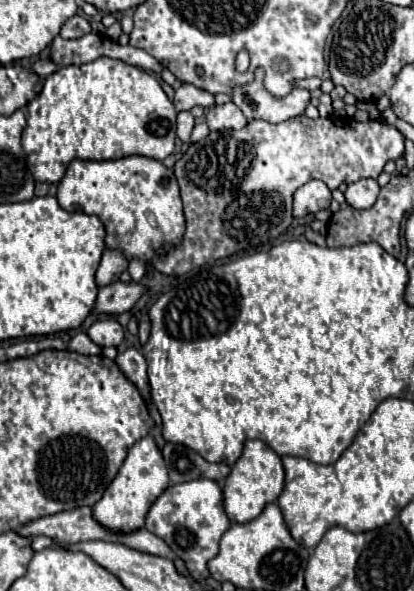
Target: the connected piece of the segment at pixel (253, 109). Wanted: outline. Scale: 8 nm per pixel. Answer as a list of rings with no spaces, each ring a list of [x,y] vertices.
[[[258,67],[255,71],[255,80],[251,86],[241,86],[233,90],[231,98],[233,102],[243,110],[243,114],[253,120],[265,120],[265,122],[283,122],[295,116],[305,114],[305,108],[311,100],[311,94],[307,90],[291,90],[285,98],[277,98],[269,94],[263,88],[264,71]]]

